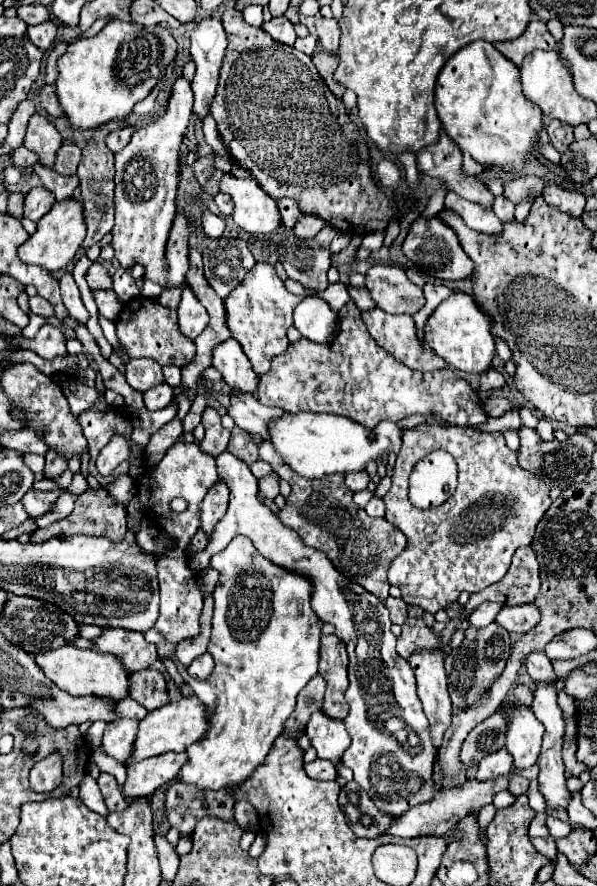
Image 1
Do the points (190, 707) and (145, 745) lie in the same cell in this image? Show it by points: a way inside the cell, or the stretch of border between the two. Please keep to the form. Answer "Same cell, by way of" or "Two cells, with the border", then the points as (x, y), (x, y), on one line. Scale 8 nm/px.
Same cell, by way of (158, 732)

